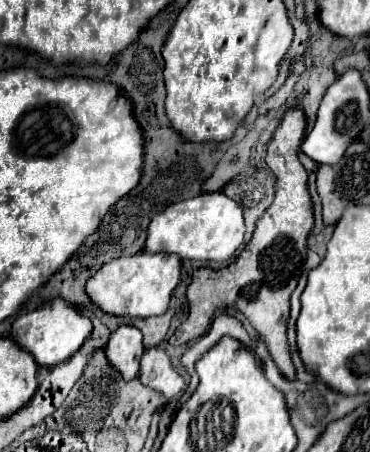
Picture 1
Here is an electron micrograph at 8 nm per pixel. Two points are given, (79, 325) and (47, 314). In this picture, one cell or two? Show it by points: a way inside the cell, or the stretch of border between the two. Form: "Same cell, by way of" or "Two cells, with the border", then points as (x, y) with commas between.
Same cell, by way of (61, 325)

